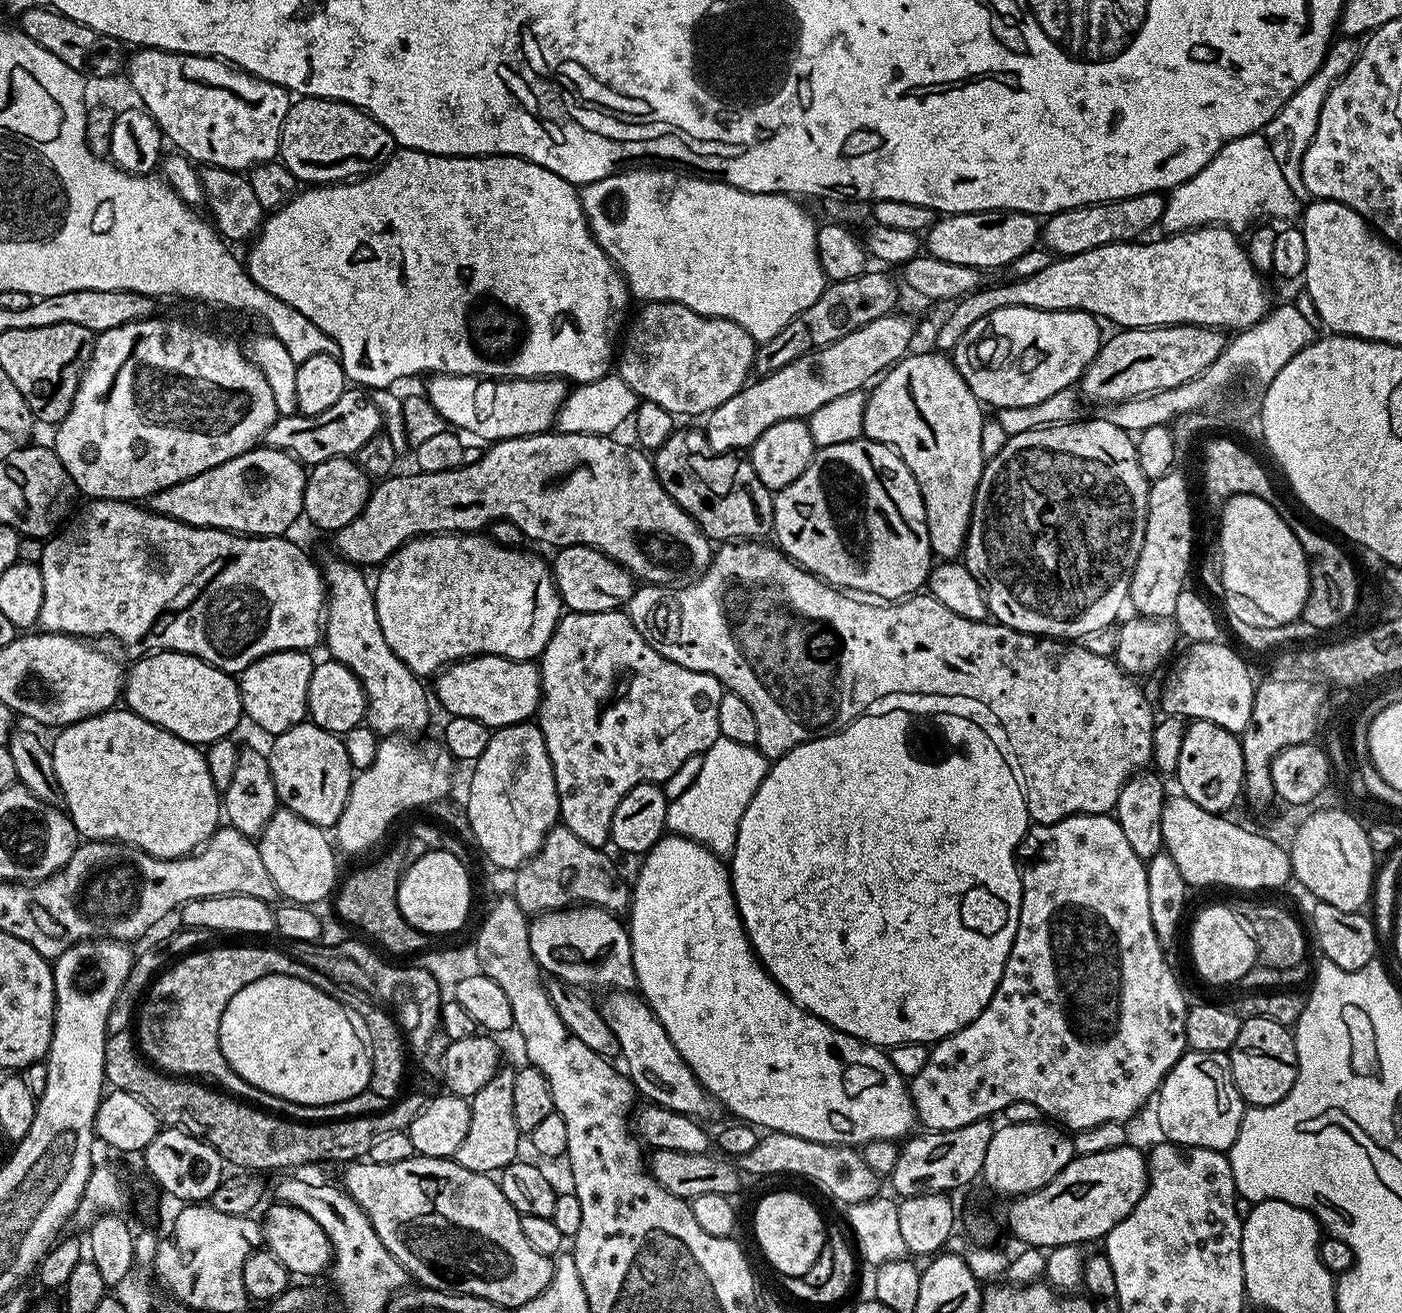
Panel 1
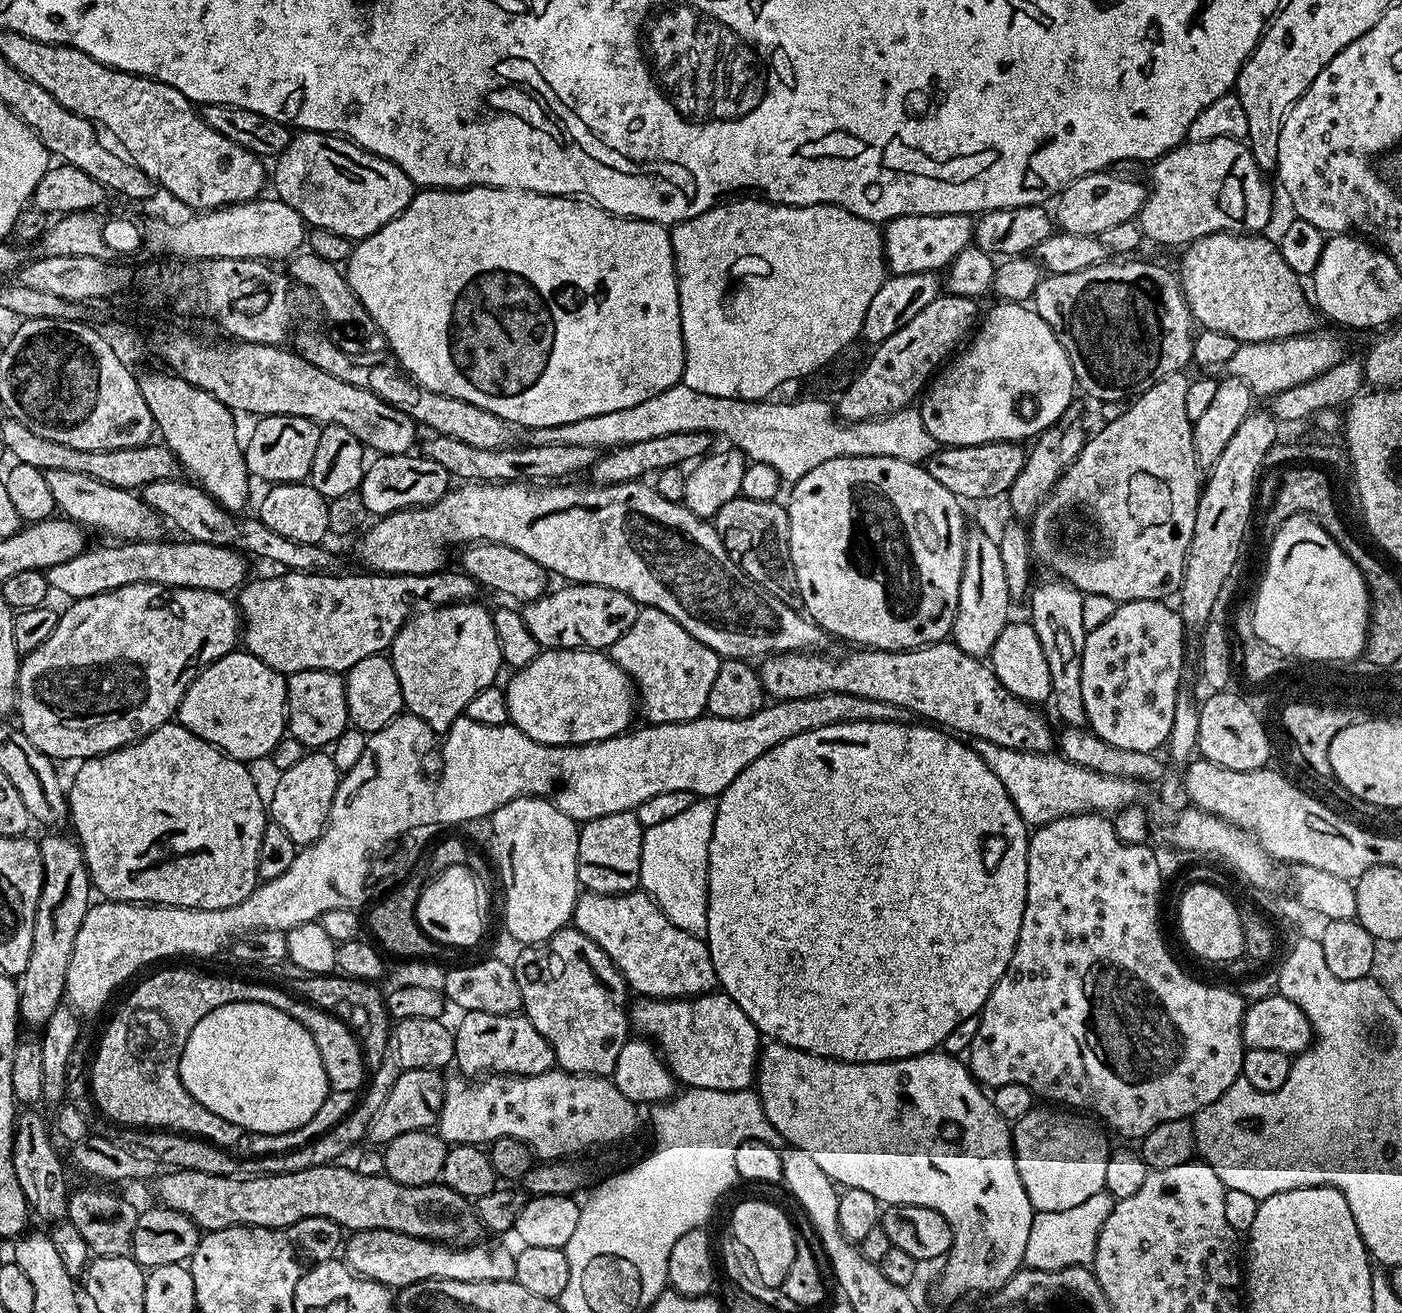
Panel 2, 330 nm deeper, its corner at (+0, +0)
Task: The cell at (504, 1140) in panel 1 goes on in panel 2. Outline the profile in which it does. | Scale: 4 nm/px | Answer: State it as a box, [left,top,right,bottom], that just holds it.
[454,1012,556,1078]

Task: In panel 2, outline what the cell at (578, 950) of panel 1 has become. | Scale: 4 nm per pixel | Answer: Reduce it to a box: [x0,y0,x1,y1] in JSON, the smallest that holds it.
[630,990,762,1092]

